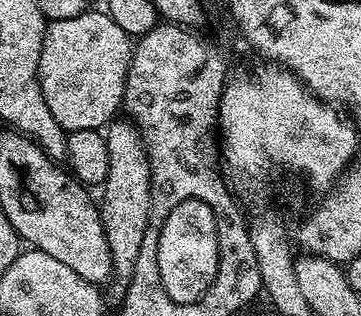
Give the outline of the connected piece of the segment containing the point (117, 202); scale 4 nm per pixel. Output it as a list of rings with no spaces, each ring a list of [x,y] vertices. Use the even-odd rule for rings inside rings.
[[[130,121],[118,122],[111,122],[104,131],[110,168],[106,182],[100,187],[100,218],[104,237],[110,246],[113,278],[118,278],[119,284],[125,285],[136,269],[140,249],[146,244],[150,229],[150,162],[138,128]]]

